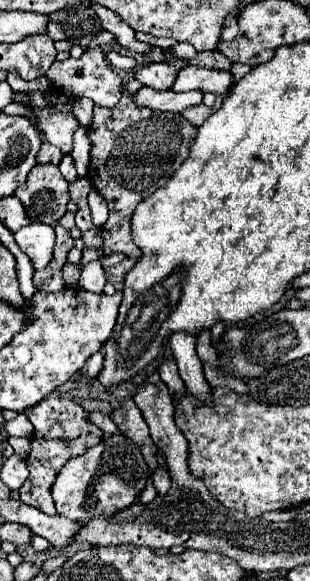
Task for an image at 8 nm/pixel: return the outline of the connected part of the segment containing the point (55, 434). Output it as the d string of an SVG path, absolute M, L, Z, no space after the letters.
M51 394L49 398L41 400L37 406L25 410L29 422L35 426L33 438L31 438L31 454L27 456L27 468L29 468L29 478L21 486L21 502L27 506L33 506L49 516L55 514L53 510L53 498L49 494L49 486L53 484L53 478L59 474L59 470L75 456L85 454L91 446L99 444L103 438L103 432L87 420L87 412L77 406L69 396L57 396Z

